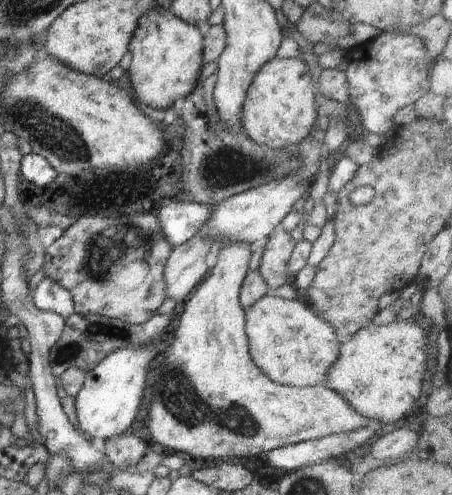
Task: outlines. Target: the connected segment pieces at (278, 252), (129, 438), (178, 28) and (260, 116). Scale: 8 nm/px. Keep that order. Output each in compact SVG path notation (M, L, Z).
M282 227L277 228L264 247L258 272L270 291L276 291L284 284L293 282L288 272L288 260L296 244L290 233Z
M120 434L106 440L104 455L120 468L132 468L148 451L146 442L132 434Z
M161 5L138 18L128 50L132 56L128 75L136 98L141 104L157 110L174 106L176 100L186 98L194 90L204 64L203 36L199 28L174 16Z
M278 58L266 62L246 92L242 106L242 128L249 138L268 148L286 148L304 140L316 122L316 85L308 64L300 58Z

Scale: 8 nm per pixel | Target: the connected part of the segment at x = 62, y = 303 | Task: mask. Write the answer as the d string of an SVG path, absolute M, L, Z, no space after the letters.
M43 279L35 284L28 304L42 312L53 312L64 319L75 314L70 292L54 280Z

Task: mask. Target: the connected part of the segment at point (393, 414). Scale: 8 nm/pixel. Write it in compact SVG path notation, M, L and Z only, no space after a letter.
M398 318L388 326L372 323L342 341L338 362L328 370L328 380L323 386L338 392L356 412L377 425L400 425L420 396L424 374L430 365L427 345L426 332L415 319Z

